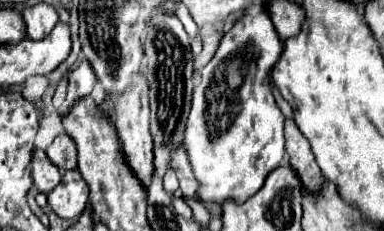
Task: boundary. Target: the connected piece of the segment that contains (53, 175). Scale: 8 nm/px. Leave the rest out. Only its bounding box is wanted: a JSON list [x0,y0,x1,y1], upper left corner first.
[31,149,61,193]

